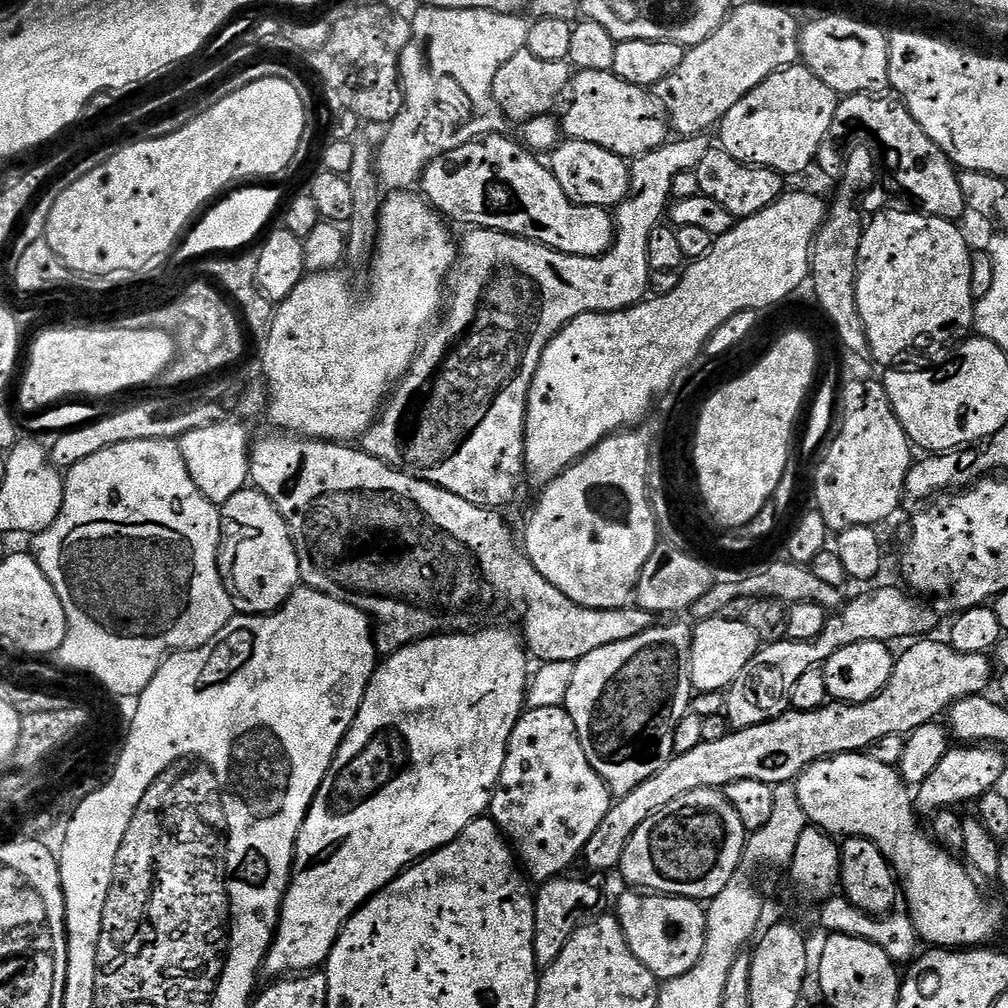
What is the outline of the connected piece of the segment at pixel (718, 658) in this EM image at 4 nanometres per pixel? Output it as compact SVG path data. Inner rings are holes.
M723 615L701 620L692 628L692 686L696 692L724 692L746 670L762 641L743 619L725 620Z

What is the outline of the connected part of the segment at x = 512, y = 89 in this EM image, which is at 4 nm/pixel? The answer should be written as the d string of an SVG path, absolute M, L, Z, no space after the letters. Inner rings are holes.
M528 51L514 54L510 62L505 62L498 70L494 78L494 90L492 94L498 106L504 112L504 117L510 122L518 122L523 126L528 121L547 116L553 111L552 107L560 100L560 95L569 91L574 69L567 60L558 62L546 62Z

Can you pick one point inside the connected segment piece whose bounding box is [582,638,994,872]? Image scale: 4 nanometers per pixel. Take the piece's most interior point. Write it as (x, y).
(928, 678)

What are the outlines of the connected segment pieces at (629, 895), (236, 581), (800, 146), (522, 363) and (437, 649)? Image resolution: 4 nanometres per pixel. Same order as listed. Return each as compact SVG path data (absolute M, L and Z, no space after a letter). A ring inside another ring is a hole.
M624 890L620 901L616 904L614 915L620 921L622 930L626 934L626 942L630 950L661 981L670 978L678 978L686 974L702 958L702 946L706 942L706 926L708 925L708 914L705 905L698 900L687 900L685 896L662 896L659 894L645 894L640 890Z
M246 486L227 502L220 506L221 517L245 526L252 532L252 536L242 539L237 548L232 551L232 580L230 582L235 593L242 596L245 601L247 613L251 615L267 615L275 612L292 596L301 583L300 567L298 566L297 550L294 546L293 536L290 534L289 524L282 518L281 512L274 506L270 498L266 497L254 486Z
M808 67L784 68L750 90L738 106L730 106L730 114L718 125L719 147L743 164L772 168L781 174L800 172L813 167L817 150L828 139L837 103L838 93L830 90Z
M704 134L672 138L658 150L648 152L645 156L635 157L631 161L632 191L614 209L616 241L612 243L612 249L602 256L571 256L565 252L547 248L545 244L538 244L535 240L526 240L522 236L512 236L509 232L495 232L489 228L469 227L467 229L468 233L464 236L464 241L462 239L459 241L456 266L450 273L450 295L446 300L446 311L443 313L442 319L431 329L430 335L425 339L420 353L412 364L412 369L396 385L380 415L368 427L368 431L364 433L362 437L363 451L370 453L374 458L378 458L383 464L389 464L392 468L405 472L408 476L417 476L420 480L450 490L450 494L458 494L458 498L466 498L466 502L470 502L474 506L504 510L504 507L515 498L516 491L520 488L520 479L523 476L525 479L526 476L524 423L528 417L532 379L534 374L540 370L540 359L548 349L548 343L574 318L589 316L592 312L617 312L623 308L634 308L649 295L650 277L653 273L650 266L650 234L654 229L661 227L670 207L670 201L673 199L672 180L678 178L680 172L690 172L696 169L698 162L702 162L702 158L706 158L706 154L714 146L713 141L708 141L708 138Z
M484 626L475 634L441 634L438 636L427 636L425 640L421 640L415 644L408 644L399 652L391 653L387 657L388 660L377 667L375 674L372 676L372 683L369 684L362 706L358 710L358 714L354 718L354 722L350 726L350 730L344 735L343 742L340 743L339 750L336 751L334 762L330 766L330 770L326 774L326 778L322 782L322 786L318 790L318 794L314 798L314 802L310 806L310 810L306 814L306 818L300 827L300 833L296 839L296 849L294 850L294 858L292 859L292 876L288 879L288 889L284 891L284 901L280 903L280 922L276 926L276 935L272 937L272 944L268 947L268 953L264 958L263 975L268 978L284 978L289 974L307 974L313 970L319 969L321 965L327 961L328 956L332 952L332 948L336 945L336 940L340 937L340 932L344 929L344 923L358 908L364 905L364 901L369 900L371 896L379 892L381 887L388 883L389 879L397 875L398 870L412 867L413 863L421 859L422 854L436 851L438 846L443 846L451 842L453 836L460 833L460 829L466 827L469 820L477 819L480 812L485 811L486 806L491 805L492 793L495 789L498 778L500 777L500 764L506 762L506 754L508 753L508 733L514 730L518 717L526 708L526 672L524 676L524 656L526 657L526 645L519 635L516 636L508 628L488 628Z

